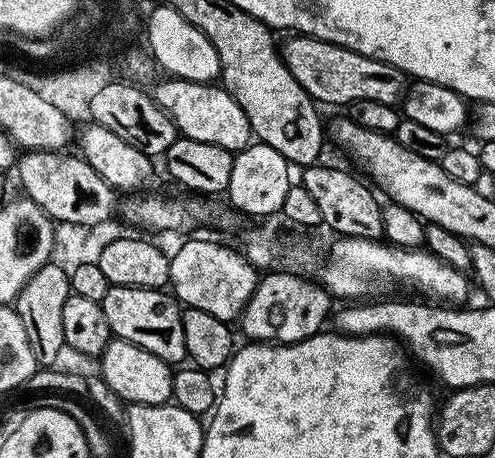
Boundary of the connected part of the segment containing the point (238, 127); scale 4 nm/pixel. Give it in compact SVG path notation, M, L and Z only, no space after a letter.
M179 77L162 79L152 89L154 102L174 120L179 134L188 139L200 139L200 143L216 143L216 147L224 147L231 151L246 148L251 144L252 134L248 115L240 111L240 103L221 84L205 81L185 81Z

